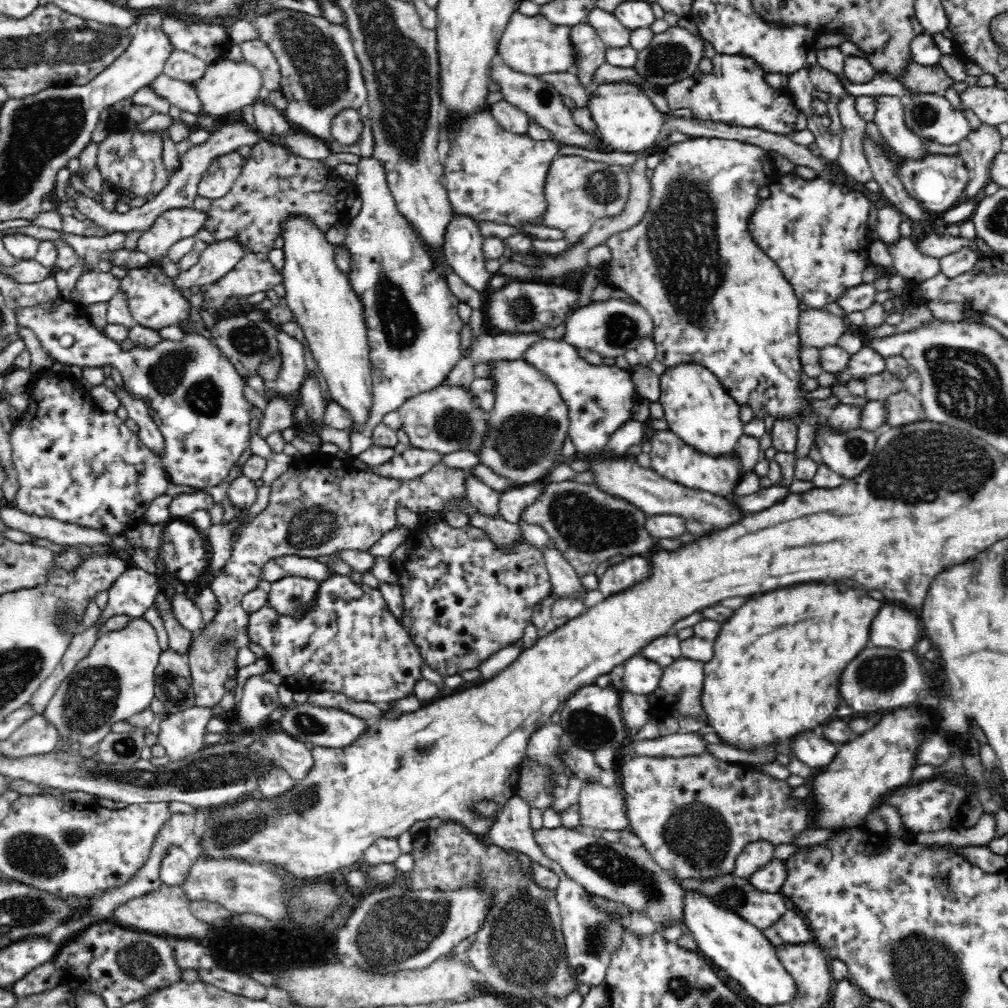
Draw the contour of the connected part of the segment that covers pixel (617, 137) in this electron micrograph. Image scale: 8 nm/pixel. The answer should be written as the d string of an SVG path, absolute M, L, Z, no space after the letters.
M614 82L595 86L587 103L591 120L597 126L598 136L610 151L638 153L656 145L662 127L663 114L638 86L632 83Z

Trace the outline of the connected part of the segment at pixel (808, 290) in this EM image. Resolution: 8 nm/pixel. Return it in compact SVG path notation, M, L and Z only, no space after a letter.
M788 170L778 182L768 186L759 204L750 220L749 229L754 242L782 269L800 303L806 304L810 309L822 309L849 288L863 283L862 272L869 266L868 250L872 243L866 235L872 204L861 190L853 190L826 177L802 179Z

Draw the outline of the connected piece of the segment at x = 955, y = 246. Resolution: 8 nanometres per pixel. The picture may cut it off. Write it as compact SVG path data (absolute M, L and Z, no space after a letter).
M930 232L930 234L925 234L923 238L918 239L918 244L916 244L917 249L922 252L922 254L925 254L926 256L933 256L936 258L942 258L942 256L948 256L948 254L954 254L954 252L958 252L962 246L967 246L968 248L971 248L976 253L978 253L979 257L983 256L983 254L979 254L978 247L976 247L976 243L974 243L974 239L965 239L962 236L952 236L947 234L944 234L944 236L938 236L938 234Z

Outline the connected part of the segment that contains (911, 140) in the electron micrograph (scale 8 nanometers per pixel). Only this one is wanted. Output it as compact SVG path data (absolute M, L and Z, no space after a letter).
M879 95L873 122L878 127L885 145L897 159L922 159L927 152L924 140L913 134L905 124L904 101L900 97Z

